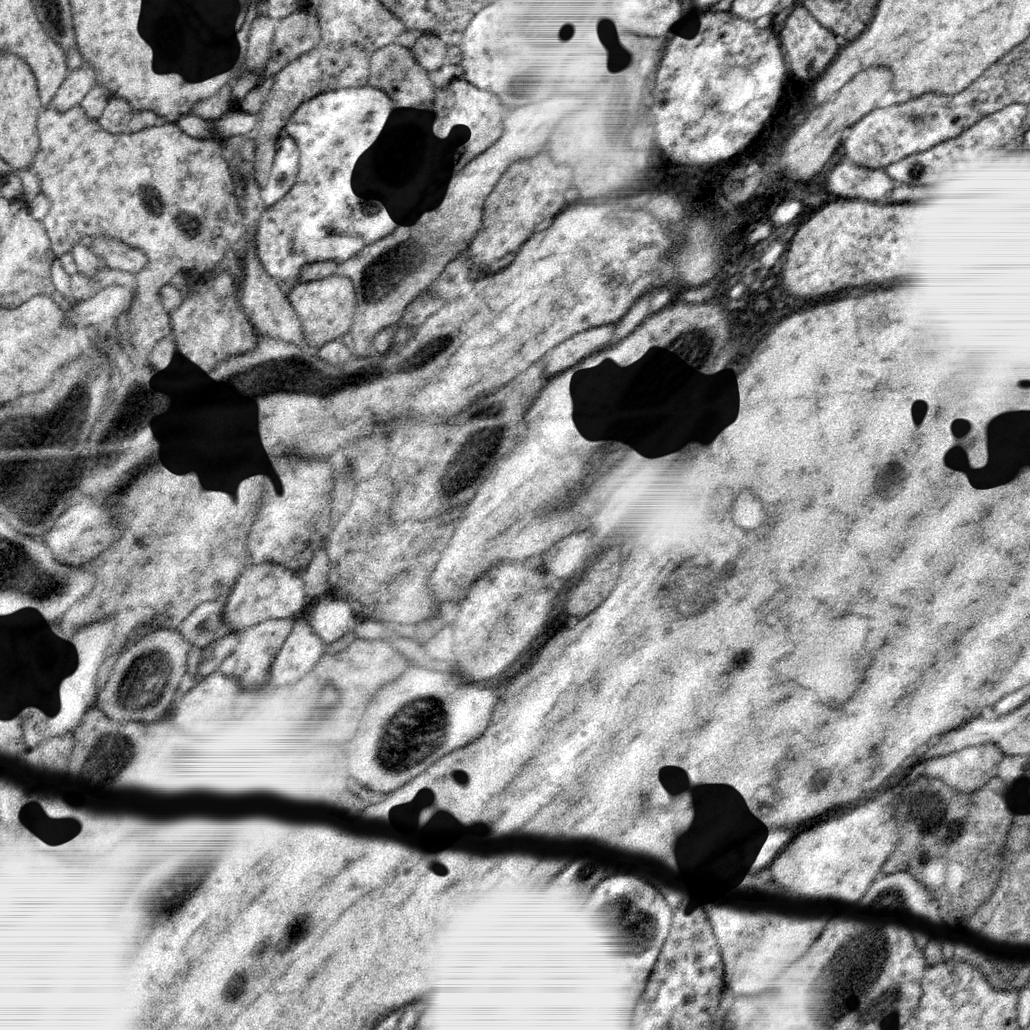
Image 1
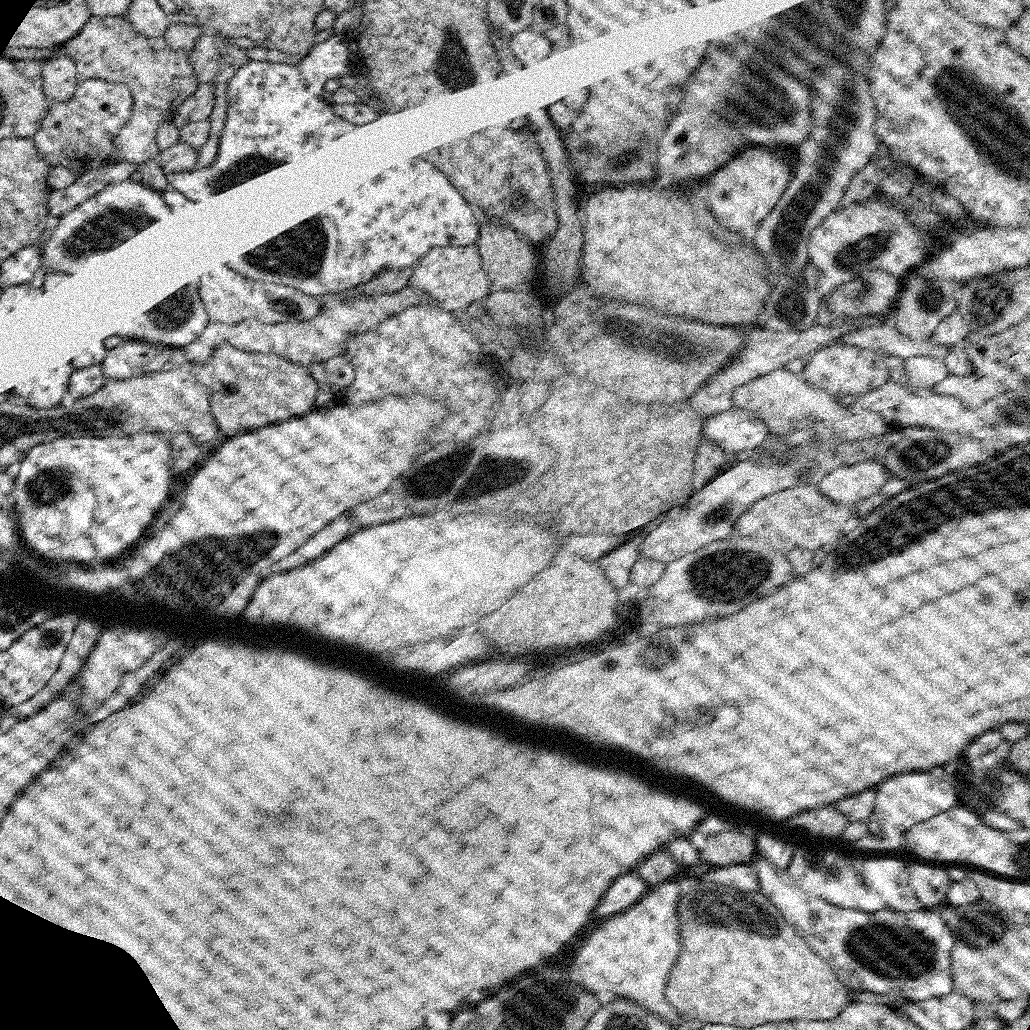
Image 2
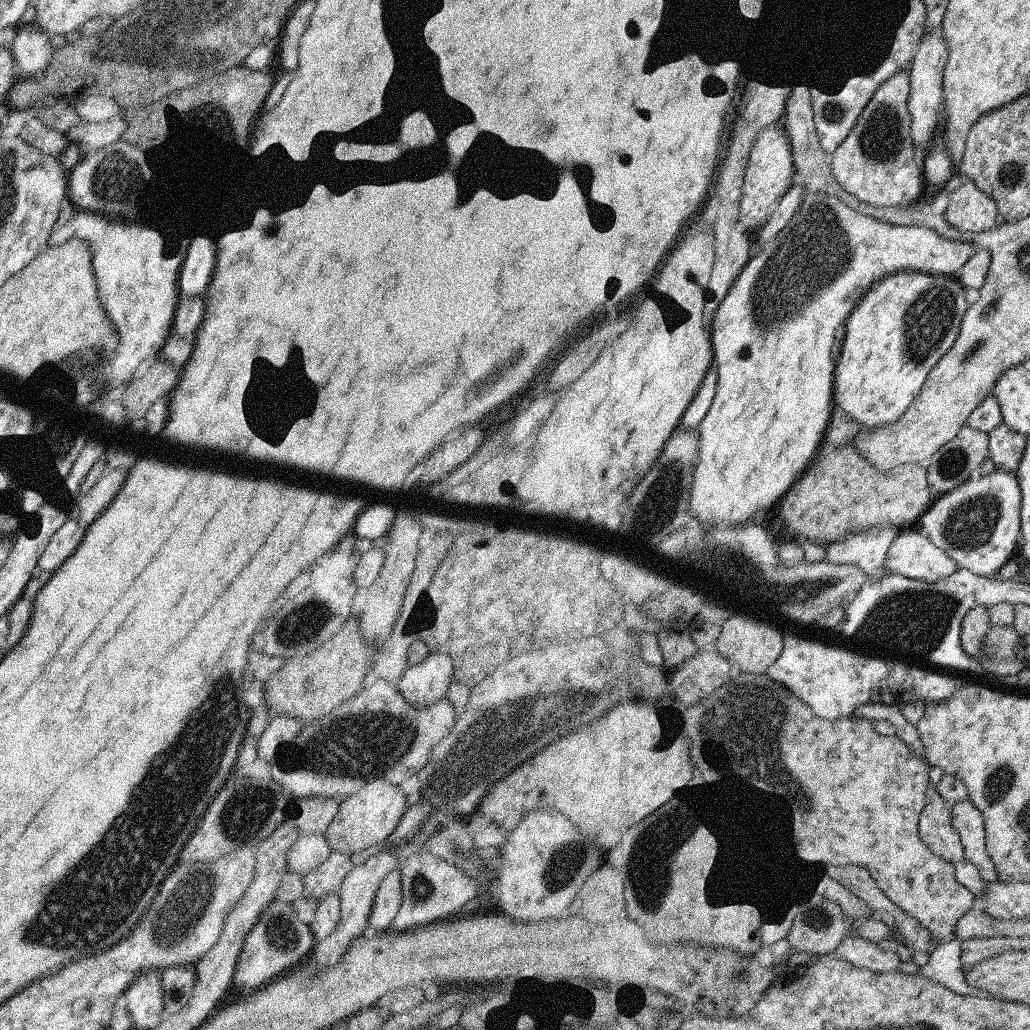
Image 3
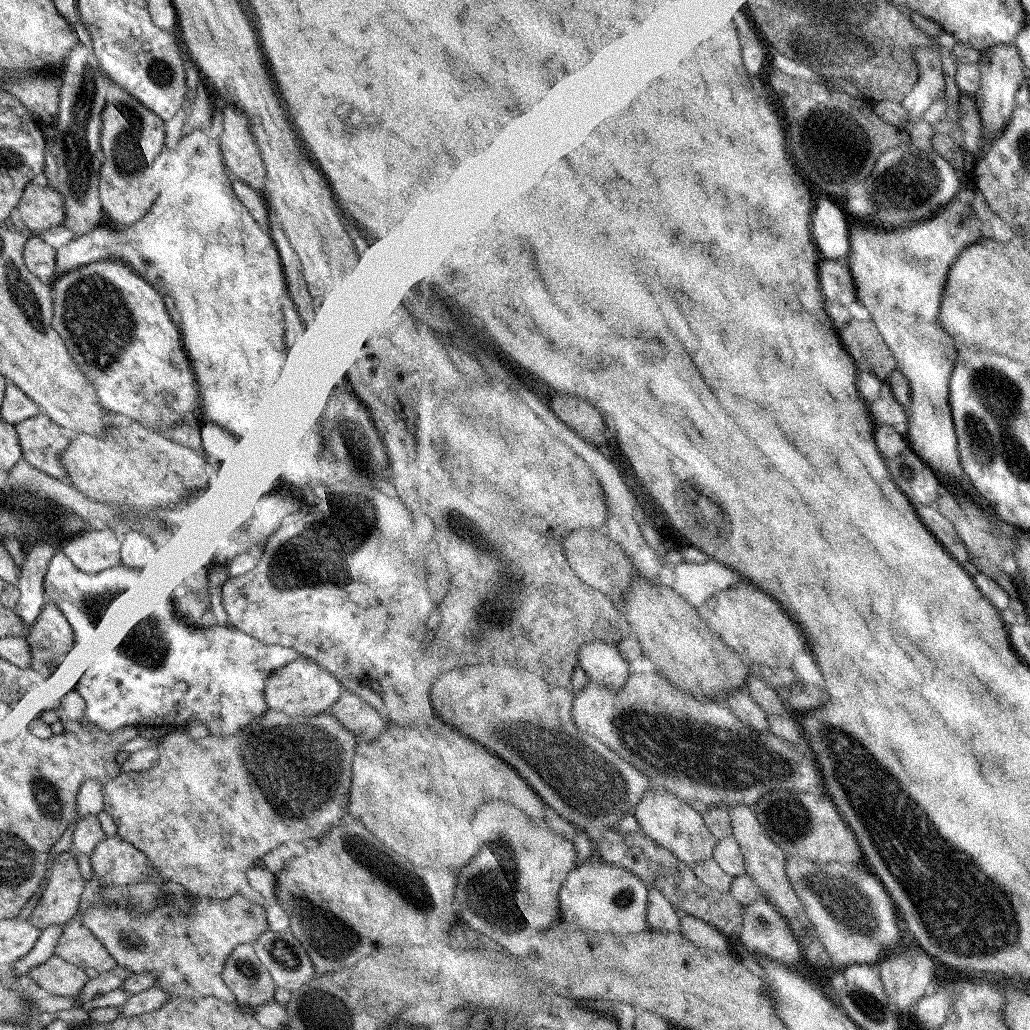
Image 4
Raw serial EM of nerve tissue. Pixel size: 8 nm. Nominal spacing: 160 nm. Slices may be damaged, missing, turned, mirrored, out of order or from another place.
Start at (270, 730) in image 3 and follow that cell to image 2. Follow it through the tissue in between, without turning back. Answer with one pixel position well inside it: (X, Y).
(848, 485)

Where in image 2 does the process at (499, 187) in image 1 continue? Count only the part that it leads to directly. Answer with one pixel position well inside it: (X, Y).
(269, 388)

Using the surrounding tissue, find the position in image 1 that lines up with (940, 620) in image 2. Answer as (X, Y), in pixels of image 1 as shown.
(343, 904)

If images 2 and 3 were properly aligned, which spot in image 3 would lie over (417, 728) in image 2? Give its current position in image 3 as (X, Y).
(460, 296)

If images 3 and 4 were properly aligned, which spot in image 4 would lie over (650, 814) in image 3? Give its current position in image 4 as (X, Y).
(410, 866)

